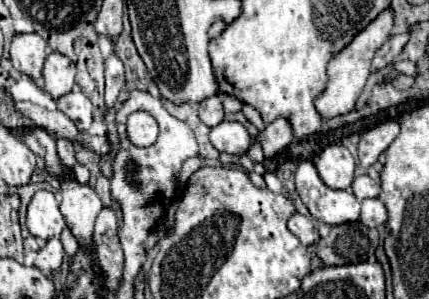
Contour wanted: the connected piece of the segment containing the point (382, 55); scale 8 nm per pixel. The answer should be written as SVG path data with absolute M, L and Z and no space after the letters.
M409 27L405 33L393 35L393 37L391 37L391 39L377 51L377 55L375 55L375 59L373 59L373 71L385 69L387 65L393 63L393 59L395 59L395 57L403 51L403 47L407 45L409 35L411 35L411 29L413 29L413 27Z

